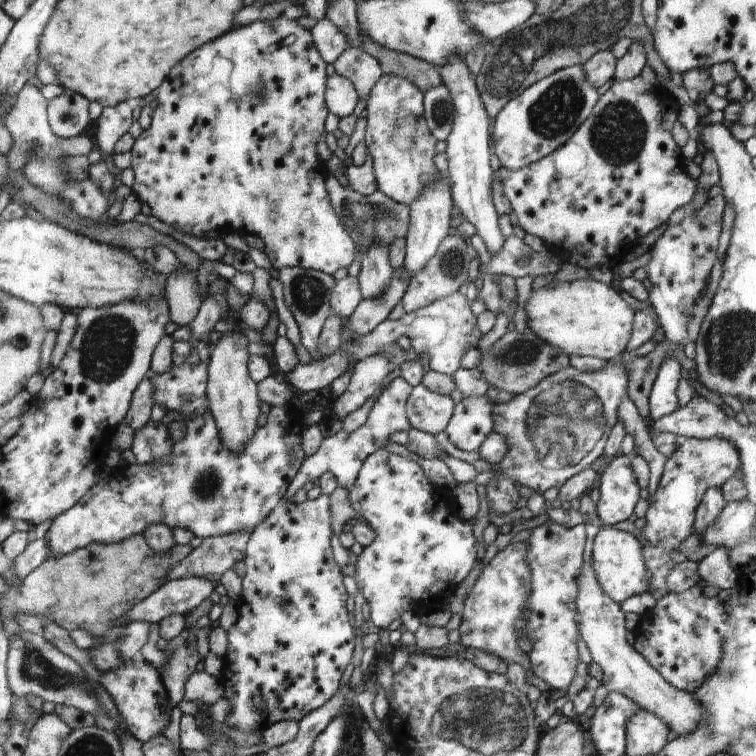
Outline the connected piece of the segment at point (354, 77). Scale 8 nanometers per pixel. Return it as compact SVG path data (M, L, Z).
M346 47L332 64L335 73L354 84L359 100L368 100L377 80L384 74L380 62L362 48Z

